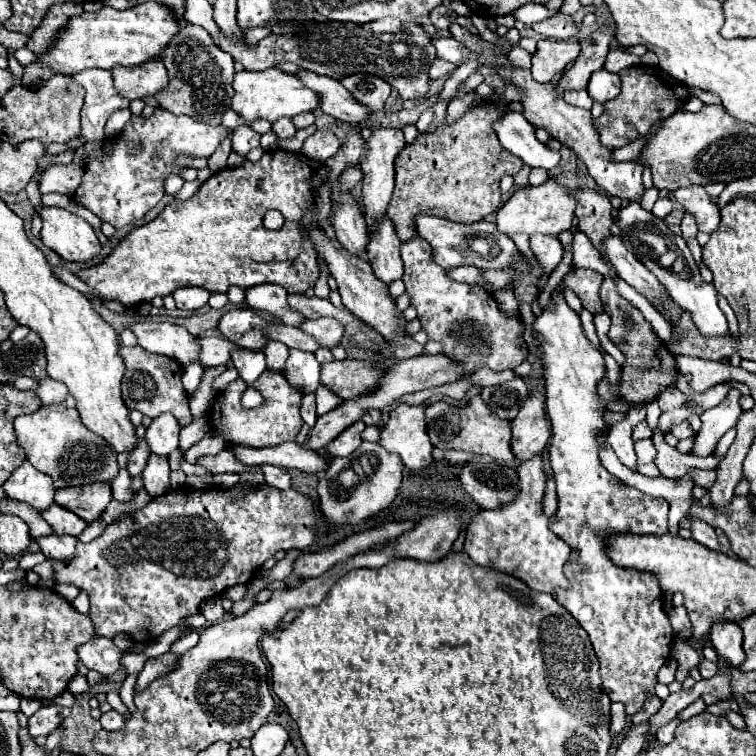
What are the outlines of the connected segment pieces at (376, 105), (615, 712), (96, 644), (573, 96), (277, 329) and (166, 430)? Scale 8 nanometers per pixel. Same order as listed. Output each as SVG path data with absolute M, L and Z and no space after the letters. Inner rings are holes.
M365 72L345 76L341 84L353 94L355 100L369 106L373 112L379 112L391 94L391 86L383 78Z
M613 704L611 706L611 732L619 734L627 726L627 714L623 704Z
M95 636L87 644L77 648L79 660L89 668L95 670L103 676L109 676L119 670L119 660L121 660L121 650L113 644L113 640Z
M587 90L567 92L567 94L563 94L563 98L565 98L569 104L575 104L575 106L585 108L585 110L591 110L591 106L593 106L593 100L591 100L591 96L587 94Z
M269 324L269 330L267 330L267 336L269 340L281 340L285 346L289 348L299 348L299 350L305 350L305 352L315 352L319 346L319 342L303 332L301 328L291 328L291 326L275 326L275 324Z
M161 414L147 428L145 442L153 454L169 456L173 450L179 448L179 430L181 426L171 414Z

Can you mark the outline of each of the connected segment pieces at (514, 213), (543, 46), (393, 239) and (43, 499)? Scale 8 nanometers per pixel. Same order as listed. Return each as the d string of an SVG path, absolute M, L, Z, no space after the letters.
M549 178L547 182L543 182L541 186L525 186L519 188L505 204L503 208L499 208L497 212L497 230L503 234L549 234L549 236L559 236L561 232L569 230L573 226L573 218L575 218L575 206L577 206L577 198L575 198L575 190L555 182L553 178Z
M539 40L537 50L531 56L531 74L537 82L551 82L553 76L575 60L581 52L579 42L557 42L557 40Z
M383 216L383 220L379 220L379 228L375 228L375 232L371 234L367 256L375 276L385 284L391 284L393 280L399 280L403 276L403 260L399 254L399 244L401 240L395 232L395 226L387 216Z
M25 460L19 468L15 468L15 472L11 474L11 478L3 484L3 490L7 492L9 498L27 502L29 506L41 510L47 510L53 504L53 480L35 470L29 460Z

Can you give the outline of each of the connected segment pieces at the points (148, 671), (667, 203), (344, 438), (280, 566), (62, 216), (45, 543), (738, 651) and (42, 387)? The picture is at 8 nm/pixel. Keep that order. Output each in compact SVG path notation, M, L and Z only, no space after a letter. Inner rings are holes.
M167 652L163 656L149 658L145 662L145 668L137 674L135 692L141 692L143 688L147 688L147 684L151 684L153 680L157 680L159 676L165 676L167 672L171 672L177 666L177 660L179 660L179 654L175 654L175 652Z
M659 198L659 200L655 202L655 206L653 206L651 212L653 212L657 218L665 218L671 210L673 210L673 202L671 202L669 198Z
M357 420L355 424L351 424L349 428L345 428L331 444L327 444L327 454L331 458L347 458L351 452L355 452L355 448L359 448L361 444L361 432L365 430L363 420Z
M291 548L291 550L287 552L287 556L285 556L281 562L277 562L277 566L271 570L271 576L265 578L265 580L267 580L267 582L271 582L271 580L285 580L285 578L291 574L293 562L295 562L295 558L297 558L299 554L301 554L301 550Z
M63 208L37 210L43 218L41 240L47 248L55 250L63 260L89 262L101 254L101 244L95 230L79 216Z
M51 534L51 536L43 536L43 538L33 538L41 552L51 558L51 560L67 560L73 556L75 552L75 544L79 542L75 536L59 536L59 534Z
M717 622L711 628L711 644L721 658L729 662L731 668L739 668L743 664L743 632L733 622Z
M45 378L43 382L39 382L37 388L37 396L41 398L41 402L47 404L57 404L57 402L65 402L65 398L69 396L67 386L63 382L57 382L53 378Z

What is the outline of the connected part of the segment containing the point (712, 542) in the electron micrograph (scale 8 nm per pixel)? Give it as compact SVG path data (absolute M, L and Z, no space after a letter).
M691 518L691 532L693 532L695 542L699 542L699 544L711 548L711 550L719 550L717 534L709 524L705 524L705 522L697 520L697 518Z

